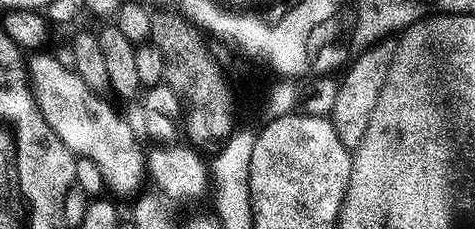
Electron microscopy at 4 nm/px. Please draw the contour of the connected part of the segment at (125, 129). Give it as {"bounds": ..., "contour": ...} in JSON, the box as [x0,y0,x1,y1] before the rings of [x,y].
{"bounds":[28,51,148,197],"contour":[[[46,51],[35,52],[31,56],[34,58],[28,61],[30,85],[48,127],[60,135],[75,158],[92,159],[92,163],[100,167],[100,175],[104,175],[109,192],[119,193],[122,197],[132,196],[141,187],[142,180],[146,181],[148,177],[147,154],[144,149],[142,153],[143,142],[139,134],[136,129],[134,134],[133,127],[114,113],[104,101],[106,99],[94,93],[71,66],[65,65],[57,56],[49,57],[48,54]]]}

